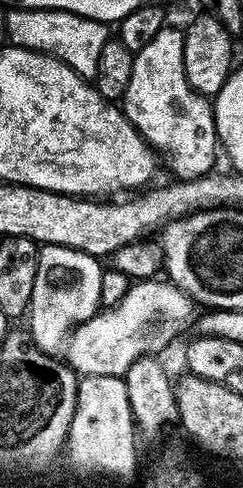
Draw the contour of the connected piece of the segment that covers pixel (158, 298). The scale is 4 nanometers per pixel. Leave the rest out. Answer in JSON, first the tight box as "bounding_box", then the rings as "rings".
{"bounding_box":[67,277,195,377],"rings":[[[154,277],[137,281],[113,307],[98,310],[73,331],[67,344],[67,362],[78,376],[124,377],[140,358],[160,356],[161,350],[194,318],[195,300],[168,281]]]}

